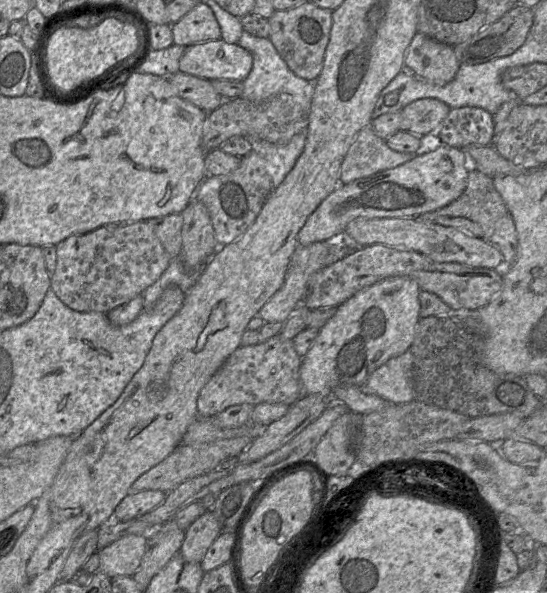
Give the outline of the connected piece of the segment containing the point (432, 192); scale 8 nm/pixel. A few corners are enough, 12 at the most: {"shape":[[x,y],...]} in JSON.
{"shape":[[436,149],[338,186],[298,233],[306,247],[356,218],[416,218],[461,196],[470,156]]}

